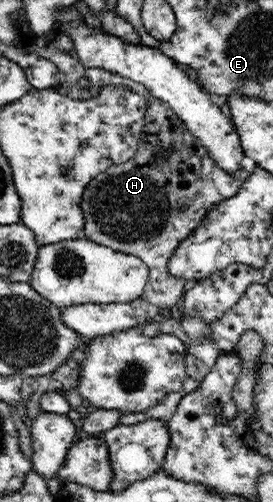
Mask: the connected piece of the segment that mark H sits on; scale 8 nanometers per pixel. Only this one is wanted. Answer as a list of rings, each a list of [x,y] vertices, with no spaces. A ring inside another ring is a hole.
[[[57,23],[52,25],[49,33],[36,38],[33,50],[59,69],[59,80],[52,86],[59,94],[90,99],[98,95],[102,86],[113,84],[123,85],[147,99],[145,128],[135,158],[110,166],[89,181],[81,197],[80,209],[84,213],[85,239],[116,252],[132,254],[147,265],[149,280],[143,298],[157,306],[164,315],[180,305],[185,294],[186,281],[171,276],[167,269],[177,246],[197,230],[215,204],[241,190],[250,172],[244,167],[233,174],[223,171],[201,141],[189,133],[177,114],[173,116],[173,109],[157,97],[153,98],[146,86],[105,69],[86,67],[78,57],[72,39]],[[81,78],[89,80],[90,89],[79,87]],[[161,150],[169,150],[169,162],[153,162],[153,154],[161,154]]]

